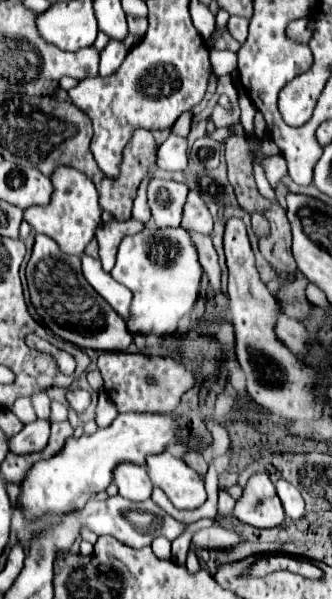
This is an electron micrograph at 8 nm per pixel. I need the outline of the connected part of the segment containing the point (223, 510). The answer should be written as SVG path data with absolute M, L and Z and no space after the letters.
M220 490L220 492L218 492L218 514L220 514L220 516L230 514L232 508L234 508L234 502L236 502L236 500L234 500L226 490Z

